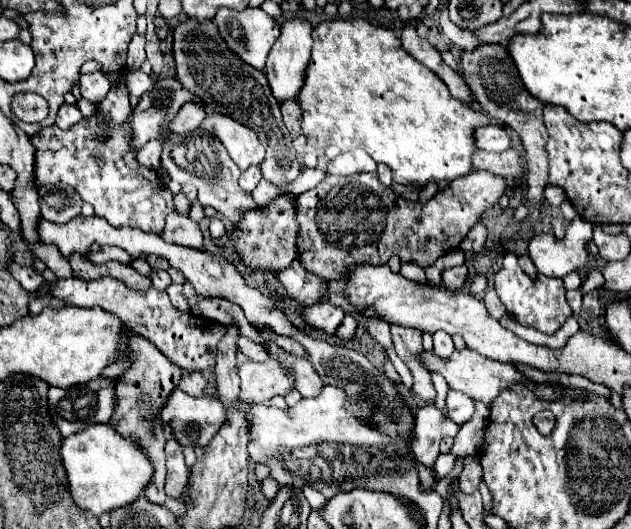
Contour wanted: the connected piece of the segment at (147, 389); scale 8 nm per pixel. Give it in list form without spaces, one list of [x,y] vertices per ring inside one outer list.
[[[133,332],[127,334],[127,348],[129,354],[125,358],[135,358],[135,364],[123,374],[119,376],[119,384],[115,388],[117,394],[117,406],[115,406],[115,414],[111,418],[109,424],[115,426],[117,432],[121,432],[123,436],[131,436],[133,440],[139,442],[139,446],[147,452],[147,456],[151,458],[153,466],[155,466],[155,474],[151,484],[145,490],[145,498],[151,500],[153,504],[165,504],[165,428],[159,424],[157,416],[159,416],[159,408],[165,404],[167,396],[173,392],[173,388],[179,384],[181,378],[181,370],[179,366],[171,364],[161,352],[159,348],[155,348],[155,344],[151,344],[149,340],[145,340],[143,336],[137,336]]]

